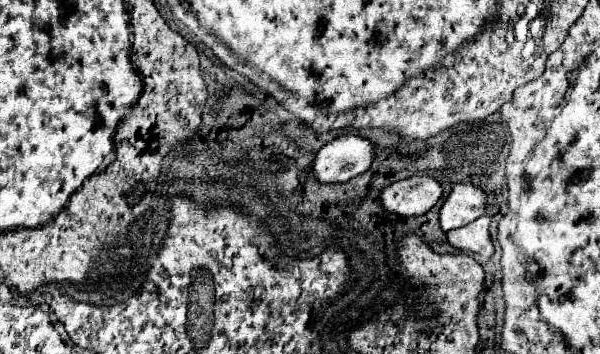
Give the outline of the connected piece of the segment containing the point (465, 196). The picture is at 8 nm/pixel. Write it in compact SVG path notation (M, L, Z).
M471 183L453 185L443 207L439 209L441 229L451 231L475 221L485 213L485 203L487 203L485 193L473 187Z

